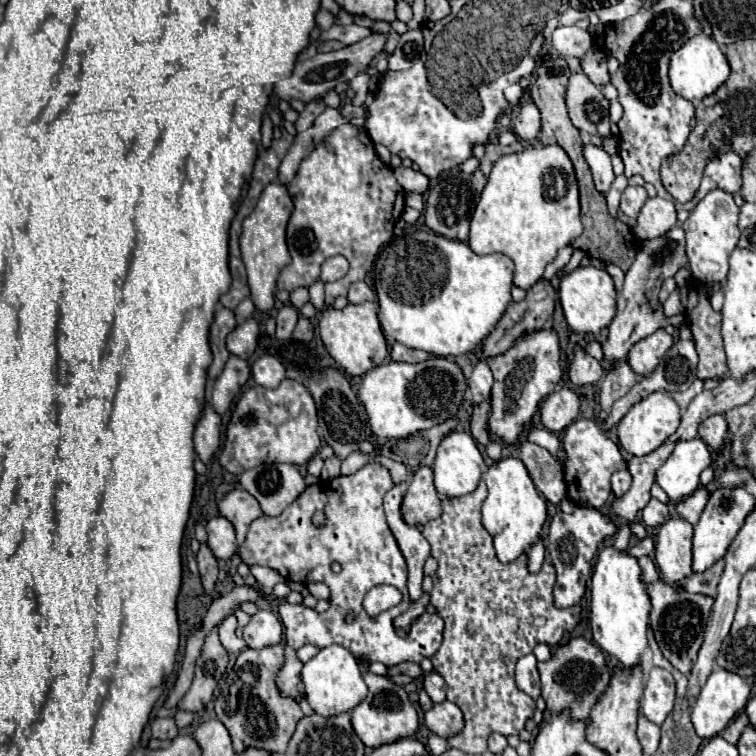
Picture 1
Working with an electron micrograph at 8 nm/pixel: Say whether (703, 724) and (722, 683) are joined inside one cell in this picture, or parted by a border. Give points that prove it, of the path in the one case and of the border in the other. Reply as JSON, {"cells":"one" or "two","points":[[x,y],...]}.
{"cells":"one","points":[[699,711],[713,706]]}

